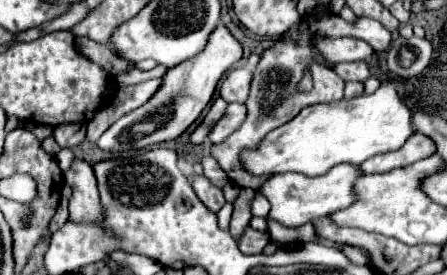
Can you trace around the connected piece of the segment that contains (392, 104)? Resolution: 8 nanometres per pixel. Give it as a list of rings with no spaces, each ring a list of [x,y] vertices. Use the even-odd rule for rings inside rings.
[[[370,66],[370,71],[380,80],[380,87],[374,94],[364,94],[364,96],[358,96],[352,100],[338,100],[338,102],[330,102],[330,104],[314,104],[314,106],[304,108],[294,120],[272,130],[256,150],[244,150],[242,152],[242,162],[244,162],[246,170],[250,170],[254,176],[284,174],[284,172],[326,174],[326,170],[330,170],[338,162],[362,164],[364,160],[368,160],[372,156],[386,154],[386,152],[392,152],[392,150],[398,150],[400,146],[404,146],[404,142],[414,134],[410,110],[398,98],[396,88],[388,82],[382,82],[382,79],[385,79],[385,74],[379,68]]]

